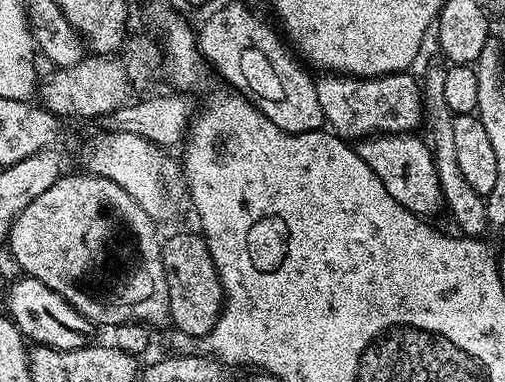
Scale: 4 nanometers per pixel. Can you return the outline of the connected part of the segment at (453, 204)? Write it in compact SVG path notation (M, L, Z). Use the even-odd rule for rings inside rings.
M442 66L431 67L424 75L421 75L421 96L425 112L425 123L426 126L431 126L429 143L433 148L435 168L437 169L439 184L443 190L446 210L451 210L451 215L455 218L456 225L460 227L458 230L464 236L482 236L484 234L482 231L489 227L487 204L484 196L478 195L469 186L469 181L465 181L461 168L457 166L457 152L455 152L453 142L453 121L455 116L452 115L449 105L445 105L445 70Z

